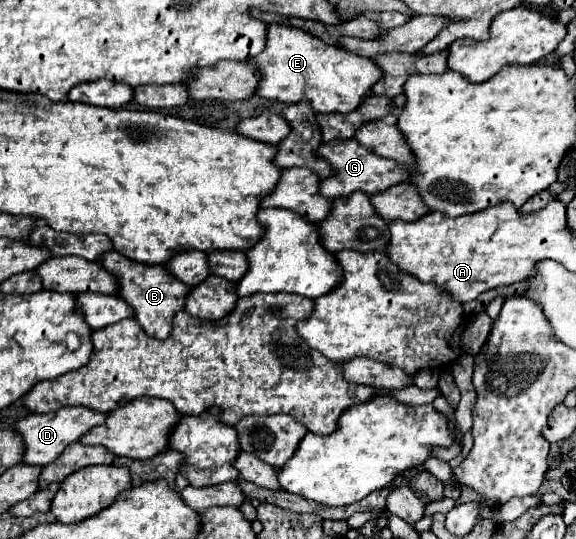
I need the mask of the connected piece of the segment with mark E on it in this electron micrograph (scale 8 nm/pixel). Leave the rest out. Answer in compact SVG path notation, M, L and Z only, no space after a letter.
M278 23L268 25L264 51L246 63L256 67L260 73L260 83L254 91L258 97L282 103L298 103L306 99L318 113L354 111L362 99L370 95L372 85L382 77L382 71L372 63L372 59L354 55L338 45L328 45L302 29Z

